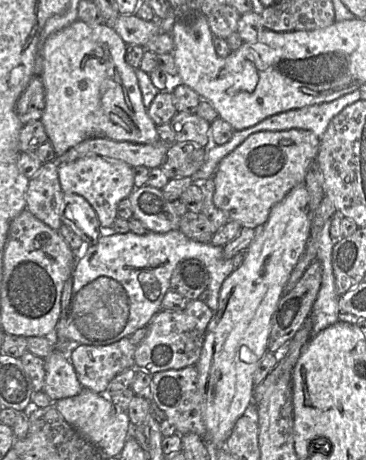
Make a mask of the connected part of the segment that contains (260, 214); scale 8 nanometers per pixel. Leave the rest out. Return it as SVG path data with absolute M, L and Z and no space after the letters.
M303 129L259 131L251 134L219 163L213 178L215 206L242 227L264 225L271 208L296 185L304 183L310 164L317 159L320 138Z

